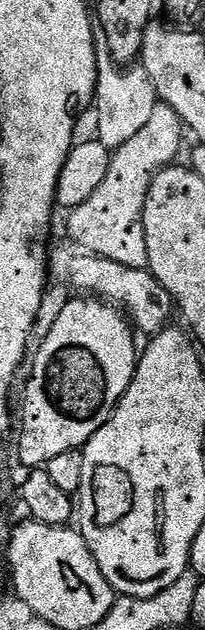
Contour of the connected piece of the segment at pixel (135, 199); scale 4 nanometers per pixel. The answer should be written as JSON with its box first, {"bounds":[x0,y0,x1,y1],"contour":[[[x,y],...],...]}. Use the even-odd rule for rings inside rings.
{"bounds":[66,102,185,270],"contour":[[[160,102],[143,134],[132,137],[125,145],[113,151],[111,168],[100,188],[89,200],[70,210],[66,235],[68,240],[95,256],[117,261],[127,268],[146,270],[151,264],[144,225],[148,191],[156,173],[178,160],[175,158],[183,147],[183,131],[185,135],[185,124],[181,116],[167,102]]]}

